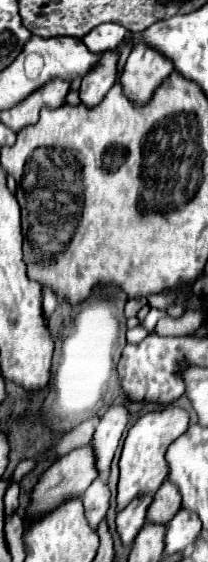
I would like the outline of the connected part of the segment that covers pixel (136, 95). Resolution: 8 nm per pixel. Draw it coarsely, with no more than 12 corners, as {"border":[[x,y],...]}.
{"border":[[137,43],[123,67],[121,85],[145,105],[173,63]]}

